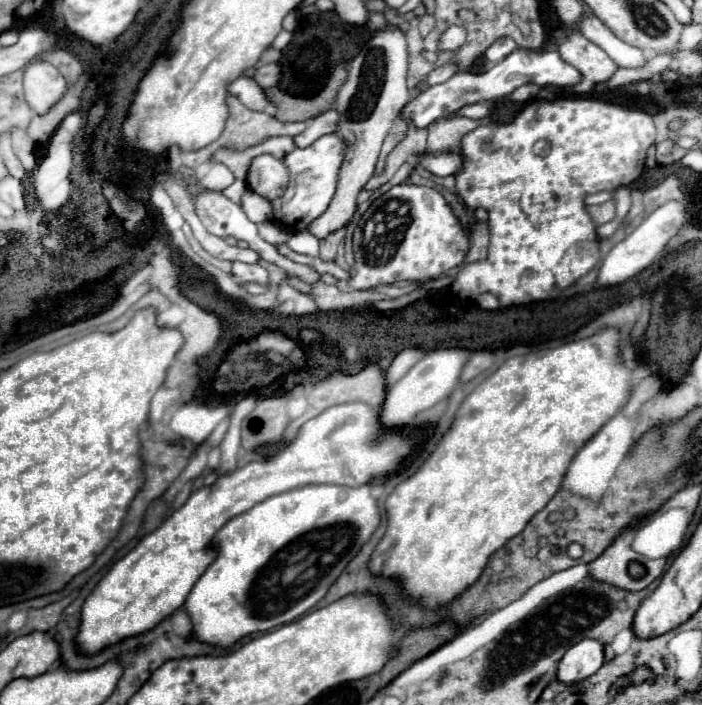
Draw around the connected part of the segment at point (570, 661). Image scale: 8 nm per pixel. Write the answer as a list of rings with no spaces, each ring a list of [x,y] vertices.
[[[581,640],[571,646],[559,662],[557,680],[561,684],[577,684],[587,680],[603,666],[603,646],[597,640]]]

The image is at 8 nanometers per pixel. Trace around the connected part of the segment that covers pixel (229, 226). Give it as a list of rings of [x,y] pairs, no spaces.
[[[205,190],[205,192],[201,192],[201,194],[195,198],[195,210],[197,210],[199,220],[201,220],[203,226],[207,228],[207,232],[211,232],[211,234],[215,234],[215,236],[221,236],[221,238],[233,236],[233,238],[237,238],[237,240],[245,240],[245,242],[249,244],[249,248],[253,248],[263,260],[267,260],[267,262],[283,268],[283,270],[287,272],[287,276],[295,276],[295,278],[299,278],[299,280],[303,280],[303,282],[307,282],[307,284],[319,282],[321,276],[319,276],[317,270],[313,270],[313,268],[307,266],[307,264],[297,264],[297,262],[289,260],[289,258],[283,256],[273,244],[267,244],[263,238],[259,238],[259,234],[257,234],[257,230],[255,230],[255,224],[243,214],[241,206],[237,206],[235,202],[231,202],[223,192],[217,192],[217,190]]]

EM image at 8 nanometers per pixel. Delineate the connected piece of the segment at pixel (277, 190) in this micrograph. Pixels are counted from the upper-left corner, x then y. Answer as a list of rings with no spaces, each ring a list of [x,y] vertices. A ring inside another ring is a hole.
[[[271,154],[255,156],[251,162],[251,170],[247,176],[247,184],[251,184],[251,190],[261,194],[267,200],[273,200],[281,194],[283,186],[287,184],[289,174],[283,166],[283,160],[273,158]]]

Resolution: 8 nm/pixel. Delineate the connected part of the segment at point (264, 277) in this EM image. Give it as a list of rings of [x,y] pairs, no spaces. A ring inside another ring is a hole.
[[[233,262],[233,270],[231,270],[233,278],[239,284],[245,282],[255,282],[255,284],[267,284],[269,282],[269,272],[259,266],[259,264],[243,264],[243,262]]]

